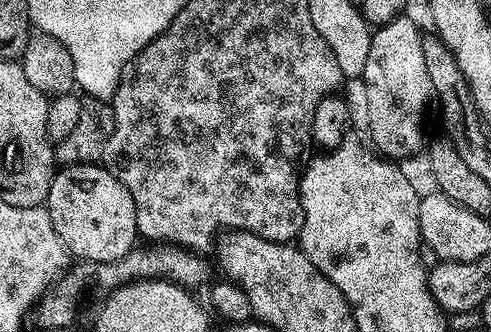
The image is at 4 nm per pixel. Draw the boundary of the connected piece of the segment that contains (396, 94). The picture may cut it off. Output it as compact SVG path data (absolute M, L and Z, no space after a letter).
M400 16L393 19L391 22L385 23L384 26L378 27L371 35L371 43L369 44L369 61L365 64L365 72L363 73L361 82L362 85L367 85L367 126L371 129L370 141L373 143L374 149L378 153L392 159L392 160L404 160L410 154L415 154L424 149L425 138L423 142L423 113L427 110L427 105L432 105L433 91L431 88L431 81L429 80L429 68L425 68L425 52L423 51L423 40L425 37L424 31L419 31L419 26L413 19L407 18L408 16Z

